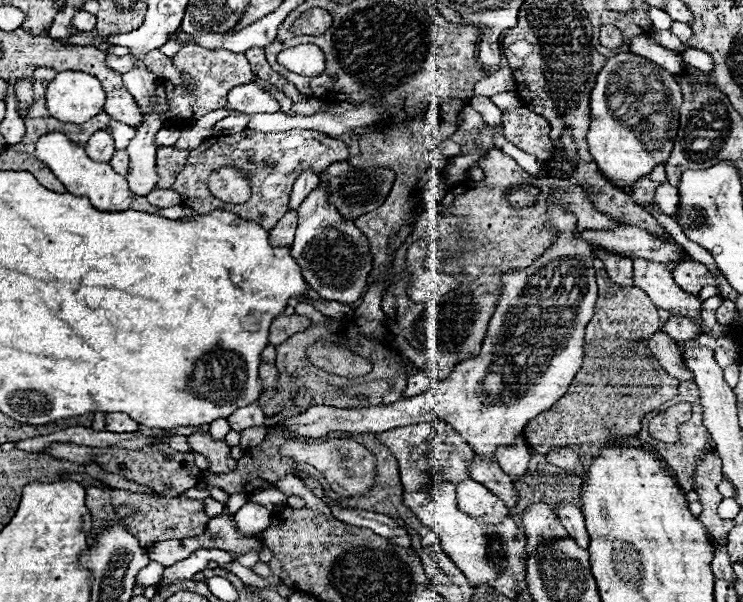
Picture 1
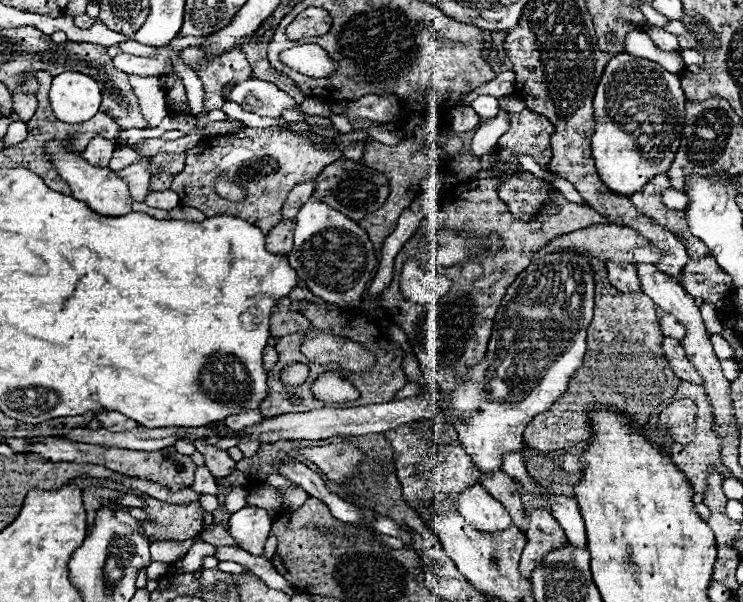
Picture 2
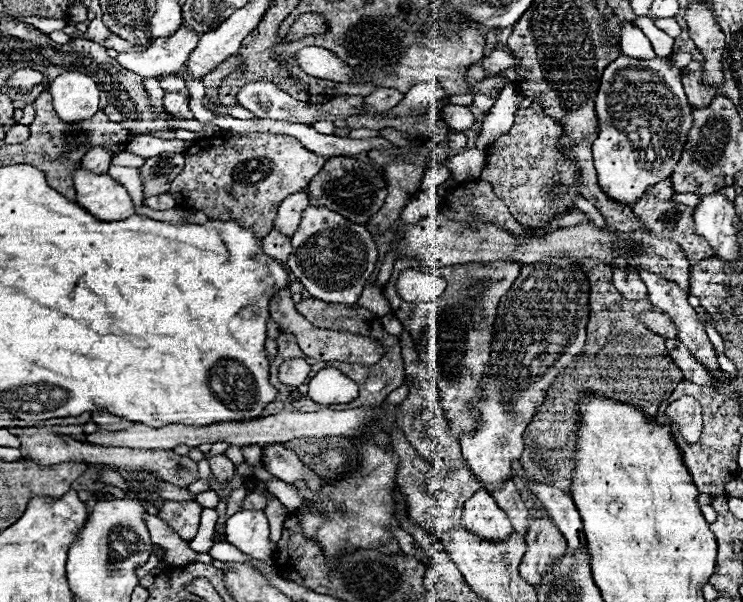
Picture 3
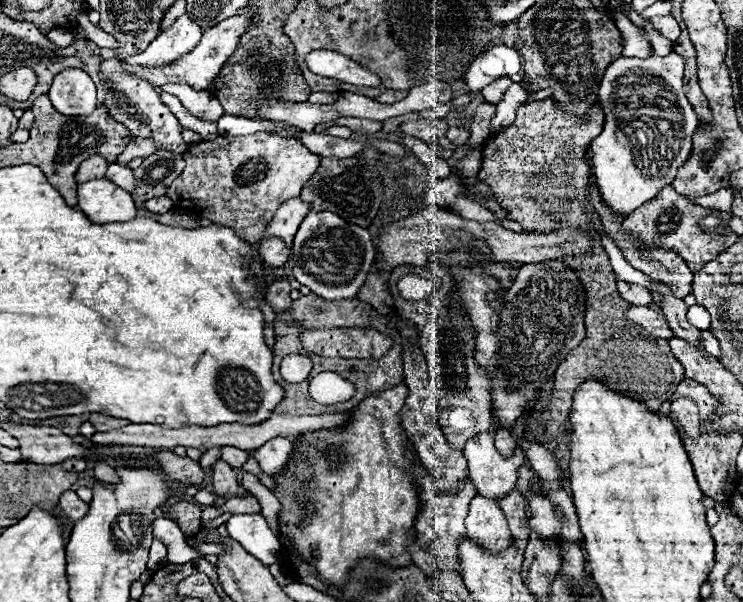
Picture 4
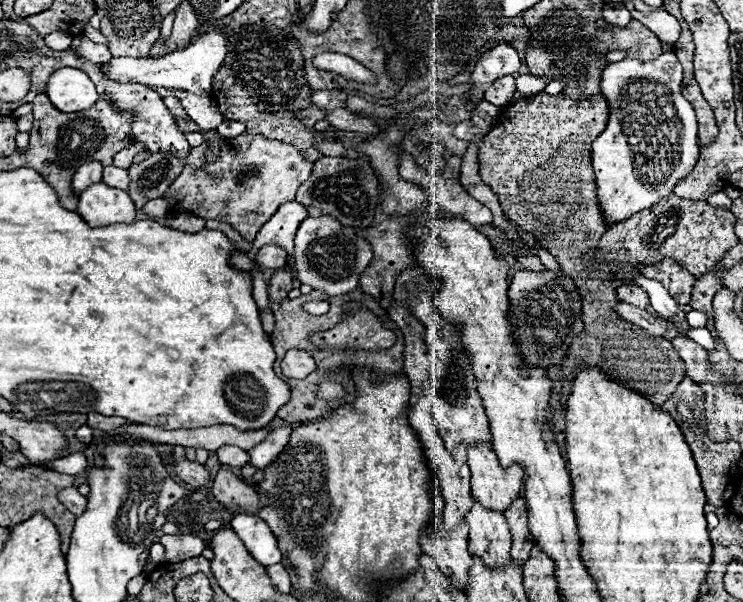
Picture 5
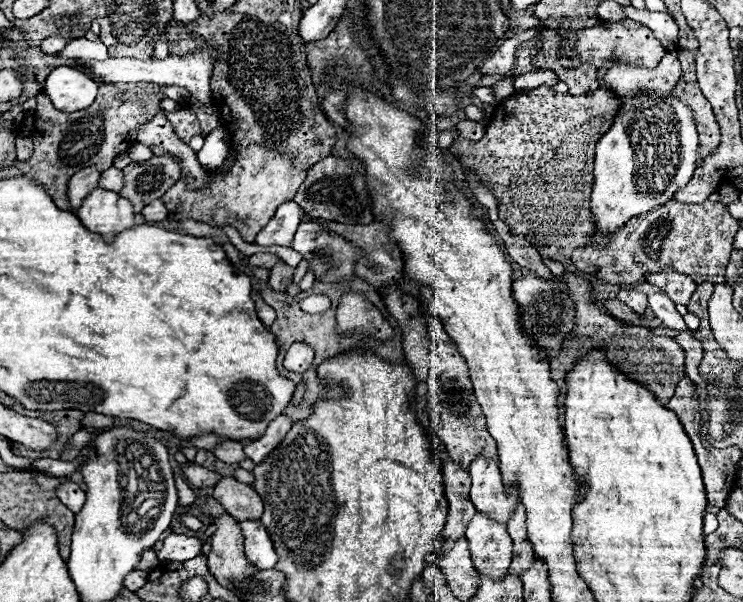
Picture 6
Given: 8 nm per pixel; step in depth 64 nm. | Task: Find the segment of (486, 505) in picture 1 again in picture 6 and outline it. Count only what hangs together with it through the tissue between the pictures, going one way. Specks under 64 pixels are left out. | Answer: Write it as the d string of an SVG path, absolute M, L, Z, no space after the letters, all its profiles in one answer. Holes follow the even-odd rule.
M476 512L466 528L468 548L474 568L492 580L508 574L512 562L512 540L506 526Z

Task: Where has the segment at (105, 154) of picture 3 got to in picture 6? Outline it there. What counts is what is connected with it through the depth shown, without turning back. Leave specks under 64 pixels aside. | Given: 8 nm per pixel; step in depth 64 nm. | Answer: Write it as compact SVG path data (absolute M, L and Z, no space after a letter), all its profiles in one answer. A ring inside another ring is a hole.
M84 168L76 172L68 182L68 200L72 206L72 212L78 212L82 206L82 200L98 186L100 172L96 168Z

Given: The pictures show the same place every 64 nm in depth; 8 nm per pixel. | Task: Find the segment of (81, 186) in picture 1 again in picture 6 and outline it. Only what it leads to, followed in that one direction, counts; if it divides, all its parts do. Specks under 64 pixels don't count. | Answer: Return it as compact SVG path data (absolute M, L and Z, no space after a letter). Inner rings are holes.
M96 188L84 200L76 216L82 220L84 228L106 236L106 242L114 240L114 232L122 232L122 228L132 228L136 224L130 200L122 198L118 192L102 188Z

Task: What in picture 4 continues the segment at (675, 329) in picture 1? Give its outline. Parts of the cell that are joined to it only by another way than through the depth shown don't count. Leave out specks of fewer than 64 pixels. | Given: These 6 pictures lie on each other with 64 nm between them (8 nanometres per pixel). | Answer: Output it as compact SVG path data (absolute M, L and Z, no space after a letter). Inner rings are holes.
M630 306L630 308L626 308L626 318L630 318L632 322L646 328L648 332L652 332L658 338L670 338L672 336L672 330L670 330L666 318L660 312L648 308L648 306Z

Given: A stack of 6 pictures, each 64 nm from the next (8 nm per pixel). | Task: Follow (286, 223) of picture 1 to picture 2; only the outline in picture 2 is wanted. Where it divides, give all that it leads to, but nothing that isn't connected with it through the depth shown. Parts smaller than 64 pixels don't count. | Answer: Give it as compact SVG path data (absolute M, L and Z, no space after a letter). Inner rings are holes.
M280 222L276 224L268 236L266 236L266 250L268 252L278 252L278 254L288 254L292 248L292 232L294 230L294 222Z

